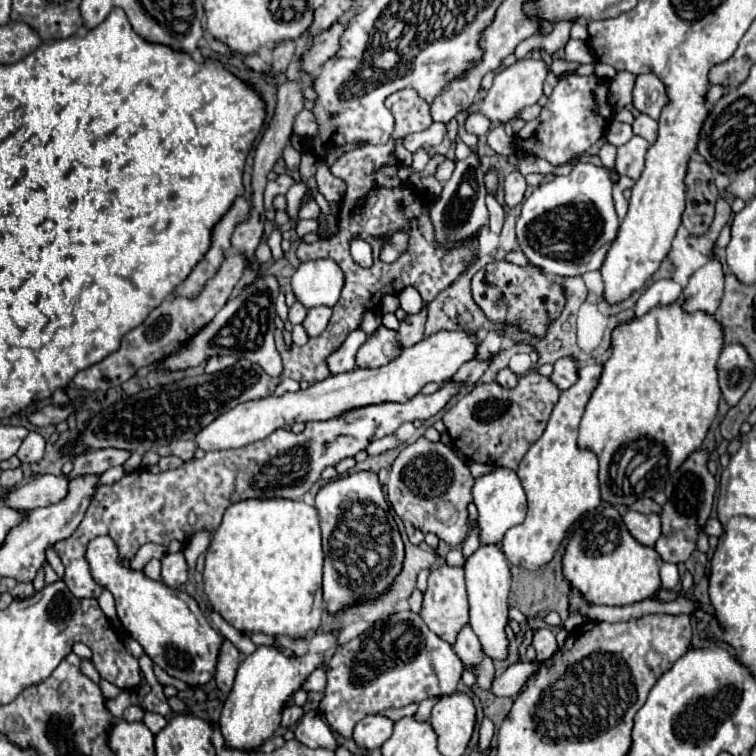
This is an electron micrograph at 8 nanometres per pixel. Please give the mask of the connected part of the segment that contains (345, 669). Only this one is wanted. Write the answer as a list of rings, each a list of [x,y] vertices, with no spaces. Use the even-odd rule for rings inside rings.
[[[402,611],[398,615],[392,615],[386,623],[370,627],[360,637],[336,649],[336,653],[328,661],[328,669],[326,669],[328,685],[324,691],[324,699],[320,701],[320,713],[326,717],[328,725],[336,729],[336,733],[350,739],[354,725],[366,715],[378,713],[388,707],[404,707],[410,703],[420,703],[422,699],[428,699],[428,697],[454,693],[462,669],[464,665],[456,657],[454,649],[446,641],[440,641],[440,637],[436,637],[436,633],[432,633],[424,625],[420,615],[412,611]]]

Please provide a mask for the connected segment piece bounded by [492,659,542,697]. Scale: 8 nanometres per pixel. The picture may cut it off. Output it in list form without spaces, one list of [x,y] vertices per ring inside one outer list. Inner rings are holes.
[[[520,659],[518,663],[512,663],[500,677],[494,679],[492,691],[496,695],[500,695],[500,697],[506,695],[504,689],[518,689],[518,693],[520,693],[526,687],[528,679],[532,675],[536,675],[536,671],[540,669],[540,665],[542,665],[542,661],[538,661],[538,659],[534,659],[534,661]]]

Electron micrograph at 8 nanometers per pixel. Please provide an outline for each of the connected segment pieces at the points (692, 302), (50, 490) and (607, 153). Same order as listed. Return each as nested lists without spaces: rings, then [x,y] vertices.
[[[710,259],[704,267],[700,267],[690,283],[684,289],[686,311],[706,311],[716,313],[720,299],[724,295],[724,271],[718,259]]]
[[[38,475],[18,485],[6,499],[4,505],[18,511],[32,511],[36,507],[48,507],[62,501],[68,495],[68,479],[56,475]]]
[[[606,143],[606,145],[600,149],[598,157],[600,157],[600,161],[602,161],[608,169],[614,169],[614,163],[616,163],[616,147],[610,145],[610,143]]]

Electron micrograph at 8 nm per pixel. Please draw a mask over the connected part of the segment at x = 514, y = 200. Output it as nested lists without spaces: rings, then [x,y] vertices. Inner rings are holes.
[[[514,171],[510,173],[506,179],[504,179],[504,199],[506,199],[506,205],[514,207],[514,205],[520,205],[522,199],[524,199],[524,193],[526,193],[526,179],[520,171]]]

